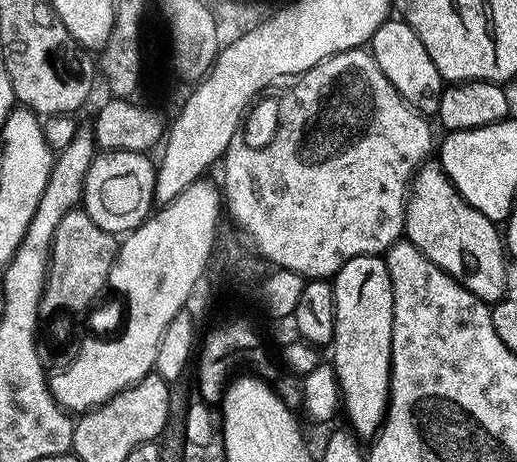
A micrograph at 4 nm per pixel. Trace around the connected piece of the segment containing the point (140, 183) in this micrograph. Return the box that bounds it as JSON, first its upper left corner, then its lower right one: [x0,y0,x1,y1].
[84,151,158,235]

